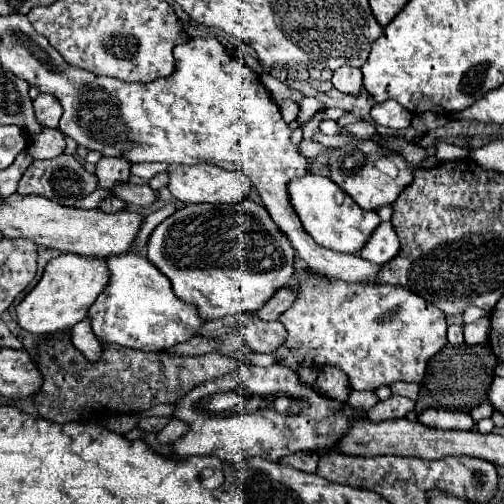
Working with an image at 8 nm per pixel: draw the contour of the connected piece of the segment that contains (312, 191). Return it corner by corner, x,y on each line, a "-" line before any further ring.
309,173
305,177
295,177
289,181
289,201
303,223
305,231
313,241
325,249
339,253
357,253
373,229
381,223
375,211
363,211
343,189
339,189
329,177

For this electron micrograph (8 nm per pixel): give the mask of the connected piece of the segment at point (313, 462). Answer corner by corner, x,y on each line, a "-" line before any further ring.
293,453
289,457
283,459
285,463
289,463
291,467
305,471
305,473
315,473
317,469
317,461
319,461
319,453

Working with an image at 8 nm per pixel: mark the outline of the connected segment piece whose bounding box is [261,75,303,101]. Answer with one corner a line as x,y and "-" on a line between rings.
261,75
261,81
263,81
263,85
267,87
267,91
271,93
271,97
275,99
275,101
281,101
281,99
293,99
293,101
299,101
303,95
299,93
299,91
295,91
295,89
291,89
291,87
287,87
287,85
283,85
277,77
273,77
273,75

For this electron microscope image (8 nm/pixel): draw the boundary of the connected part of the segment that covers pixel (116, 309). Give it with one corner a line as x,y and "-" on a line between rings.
125,253
113,255
105,261
111,281
89,309
91,327
99,339
139,351
165,351
199,333
205,321
197,317
193,305
185,305
173,295
169,279
161,275
147,257
139,257
139,253

